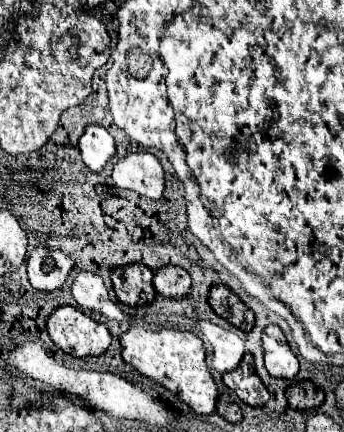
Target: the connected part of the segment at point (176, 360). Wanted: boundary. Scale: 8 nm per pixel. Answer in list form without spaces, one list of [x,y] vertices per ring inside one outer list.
[[[131,326],[121,336],[121,356],[127,364],[137,368],[139,374],[163,384],[169,392],[173,392],[181,402],[193,408],[197,414],[211,414],[215,410],[217,386],[209,374],[205,364],[205,348],[199,336],[193,332],[181,330],[145,330],[141,326]]]

